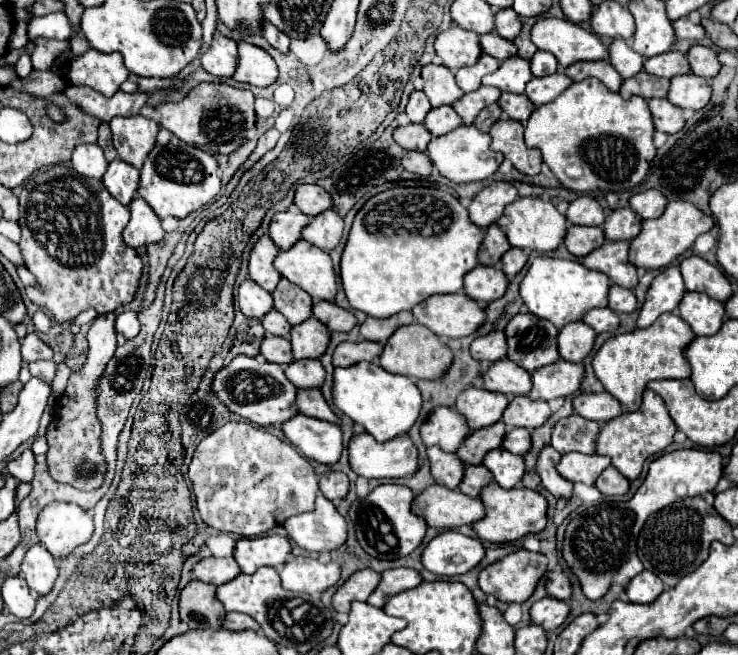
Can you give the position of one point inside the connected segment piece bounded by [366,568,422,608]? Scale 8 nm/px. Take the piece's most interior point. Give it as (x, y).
(393, 581)

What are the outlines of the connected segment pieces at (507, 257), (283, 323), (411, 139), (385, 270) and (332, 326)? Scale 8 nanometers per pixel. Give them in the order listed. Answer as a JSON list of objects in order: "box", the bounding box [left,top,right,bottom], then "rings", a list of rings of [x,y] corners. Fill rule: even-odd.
[{"box":[502,248,526,278],"rings":[[[510,248],[504,256],[502,256],[502,270],[504,270],[504,274],[508,276],[508,278],[512,278],[512,276],[516,276],[522,268],[524,268],[524,264],[526,264],[526,254],[520,250],[520,248]]]},{"box":[262,310,292,338],"rings":[[[270,310],[262,318],[262,326],[264,326],[264,330],[266,330],[268,336],[284,336],[284,338],[290,336],[290,328],[292,328],[288,324],[288,320],[278,310]]]},{"box":[394,124,432,152],"rings":[[[408,124],[408,126],[398,126],[394,130],[394,140],[400,144],[404,150],[420,150],[424,152],[432,134],[422,126],[422,124]]]},{"box":[340,186,484,318],"rings":[[[394,186],[372,196],[356,214],[342,258],[340,280],[352,308],[374,318],[388,318],[402,310],[412,310],[432,294],[450,294],[462,290],[462,276],[476,262],[484,230],[470,222],[468,210],[450,192],[424,186]]]},{"box":[312,300,356,332],"rings":[[[320,300],[312,304],[312,314],[328,326],[328,330],[338,330],[338,332],[350,332],[356,324],[356,316],[350,310],[344,310],[336,306],[334,302]]]}]

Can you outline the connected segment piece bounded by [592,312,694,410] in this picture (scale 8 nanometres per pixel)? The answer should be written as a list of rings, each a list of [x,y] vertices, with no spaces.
[[[668,312],[648,328],[638,328],[634,332],[608,338],[592,358],[592,368],[608,394],[612,394],[622,406],[626,406],[626,410],[638,410],[642,404],[640,396],[650,380],[690,376],[690,368],[682,356],[682,348],[690,344],[692,338],[692,328],[678,314]]]

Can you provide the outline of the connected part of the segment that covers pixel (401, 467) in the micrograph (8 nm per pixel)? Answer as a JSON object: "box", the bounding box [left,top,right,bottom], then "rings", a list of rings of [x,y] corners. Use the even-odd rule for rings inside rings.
{"box":[348,434,418,480],"rings":[[[354,434],[348,444],[350,468],[368,480],[372,478],[402,478],[418,470],[418,450],[408,436],[376,442],[370,434]]]}

